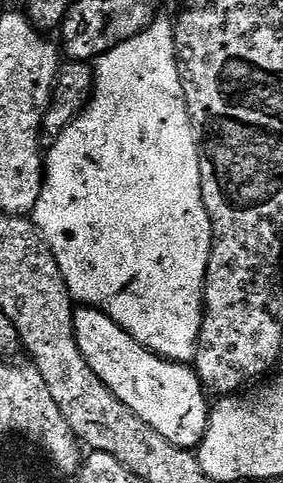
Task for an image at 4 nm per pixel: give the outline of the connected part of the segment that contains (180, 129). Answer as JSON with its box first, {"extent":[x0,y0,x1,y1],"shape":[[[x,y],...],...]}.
{"extent":[32,18,214,362],"shape":[[[155,18],[136,38],[128,38],[120,46],[108,50],[98,57],[93,65],[94,93],[85,110],[67,126],[59,136],[53,137],[51,146],[44,156],[44,175],[40,202],[36,202],[32,213],[38,233],[46,239],[56,262],[60,266],[60,274],[64,274],[64,282],[71,296],[79,305],[98,308],[107,312],[138,344],[165,356],[168,360],[190,362],[198,349],[198,335],[202,329],[202,313],[204,311],[204,293],[206,290],[206,267],[212,250],[214,235],[212,222],[208,218],[208,210],[202,197],[200,182],[200,154],[198,153],[198,133],[194,131],[194,123],[190,117],[190,106],[186,103],[184,86],[178,69],[178,51],[174,45],[175,21]]]}

